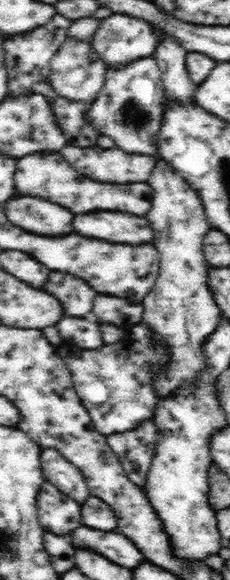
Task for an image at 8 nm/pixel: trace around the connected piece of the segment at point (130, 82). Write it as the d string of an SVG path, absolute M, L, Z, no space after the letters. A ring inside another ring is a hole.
M142 57L125 67L107 69L104 88L98 98L86 112L86 121L92 124L94 132L102 136L110 136L116 148L126 152L142 152L142 155L154 157L156 163L162 161L157 150L156 136L159 133L166 97L163 94L161 72L152 57ZM148 152L148 154L144 154Z

